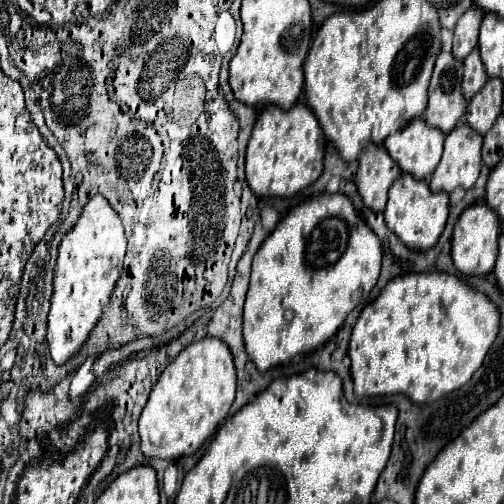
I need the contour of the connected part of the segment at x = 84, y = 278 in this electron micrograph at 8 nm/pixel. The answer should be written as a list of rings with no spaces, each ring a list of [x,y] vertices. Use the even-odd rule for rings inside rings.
[[[100,194],[92,196],[90,202],[82,208],[82,214],[72,230],[62,238],[58,246],[48,314],[48,346],[56,364],[70,360],[86,342],[88,334],[100,318],[102,308],[110,300],[110,292],[122,270],[124,252],[126,236],[120,218],[106,198],[102,198]]]

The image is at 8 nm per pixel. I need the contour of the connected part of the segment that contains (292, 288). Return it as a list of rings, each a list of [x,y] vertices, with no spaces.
[[[320,194],[316,198],[306,200],[304,204],[292,208],[282,220],[280,224],[274,228],[274,232],[262,242],[260,250],[256,252],[254,260],[252,260],[252,276],[250,276],[250,288],[248,288],[248,296],[246,296],[246,304],[244,304],[244,344],[246,344],[246,352],[250,356],[250,360],[256,364],[256,368],[260,372],[266,372],[268,368],[278,366],[286,361],[291,360],[297,355],[308,354],[312,350],[316,350],[318,346],[322,346],[328,338],[332,338],[336,334],[336,330],[342,326],[344,318],[356,308],[358,302],[354,302],[354,296],[360,290],[360,298],[366,298],[370,294],[370,290],[374,288],[378,274],[380,274],[380,264],[382,264],[382,246],[378,236],[368,228],[368,224],[358,216],[358,212],[352,206],[352,200],[346,194]]]

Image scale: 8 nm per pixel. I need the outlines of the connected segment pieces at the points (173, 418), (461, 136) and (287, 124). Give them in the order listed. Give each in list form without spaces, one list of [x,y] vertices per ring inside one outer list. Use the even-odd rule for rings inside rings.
[[[206,336],[188,344],[160,374],[158,384],[150,392],[150,398],[142,410],[138,422],[142,452],[150,458],[166,460],[194,454],[228,416],[234,394],[236,370],[226,342]]]
[[[468,124],[456,126],[444,140],[444,154],[432,174],[432,192],[472,188],[482,168],[482,136]]]
[[[294,104],[288,112],[266,106],[254,126],[246,150],[246,180],[256,196],[290,198],[322,174],[326,136],[308,104]]]

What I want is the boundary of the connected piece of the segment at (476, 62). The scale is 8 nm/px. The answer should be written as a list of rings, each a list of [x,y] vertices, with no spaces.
[[[476,48],[464,60],[464,82],[462,82],[464,98],[470,100],[482,88],[482,84],[486,80],[488,80],[488,76],[486,76],[486,70],[484,70],[484,64],[482,64],[482,58],[480,58],[480,50]]]

